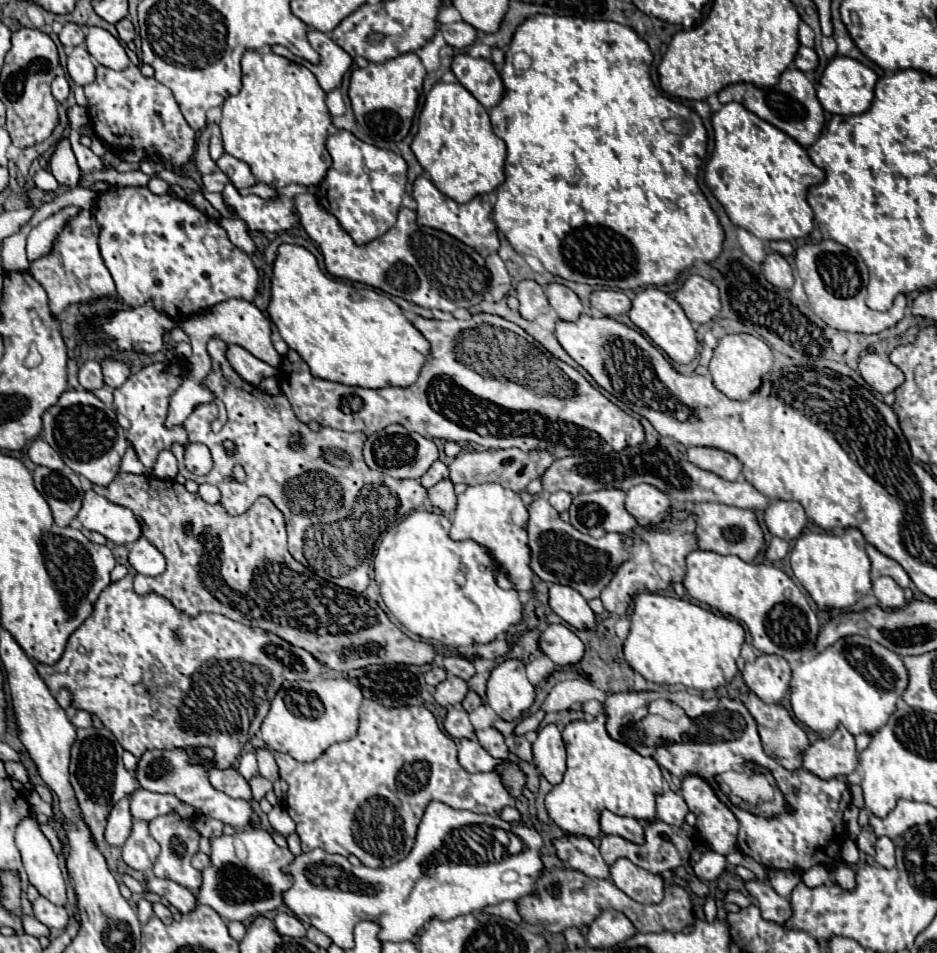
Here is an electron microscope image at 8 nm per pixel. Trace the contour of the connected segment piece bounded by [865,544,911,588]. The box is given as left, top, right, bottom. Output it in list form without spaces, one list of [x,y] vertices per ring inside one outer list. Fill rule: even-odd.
[[[867,544],[867,554],[871,558],[871,574],[873,576],[891,576],[901,588],[907,588],[911,586],[911,578],[909,574],[901,568],[901,564],[897,564],[893,558],[881,554],[875,546]]]

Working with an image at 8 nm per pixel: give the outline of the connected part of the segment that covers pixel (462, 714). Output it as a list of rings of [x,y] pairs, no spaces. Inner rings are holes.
[[[449,710],[445,718],[445,730],[453,738],[469,738],[475,740],[475,728],[467,718],[465,710]]]

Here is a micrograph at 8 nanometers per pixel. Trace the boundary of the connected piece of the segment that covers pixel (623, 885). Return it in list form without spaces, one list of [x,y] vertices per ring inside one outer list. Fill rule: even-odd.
[[[617,858],[609,866],[609,872],[613,884],[629,898],[643,904],[657,904],[663,900],[663,880],[657,874],[635,866],[631,860]]]

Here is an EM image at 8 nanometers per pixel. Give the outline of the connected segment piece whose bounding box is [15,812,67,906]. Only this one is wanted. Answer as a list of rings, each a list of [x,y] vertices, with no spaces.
[[[31,812],[23,818],[15,830],[15,844],[21,852],[29,882],[39,890],[41,896],[57,906],[65,906],[65,880],[59,868],[59,858],[53,852],[51,842],[39,828],[37,816]]]

